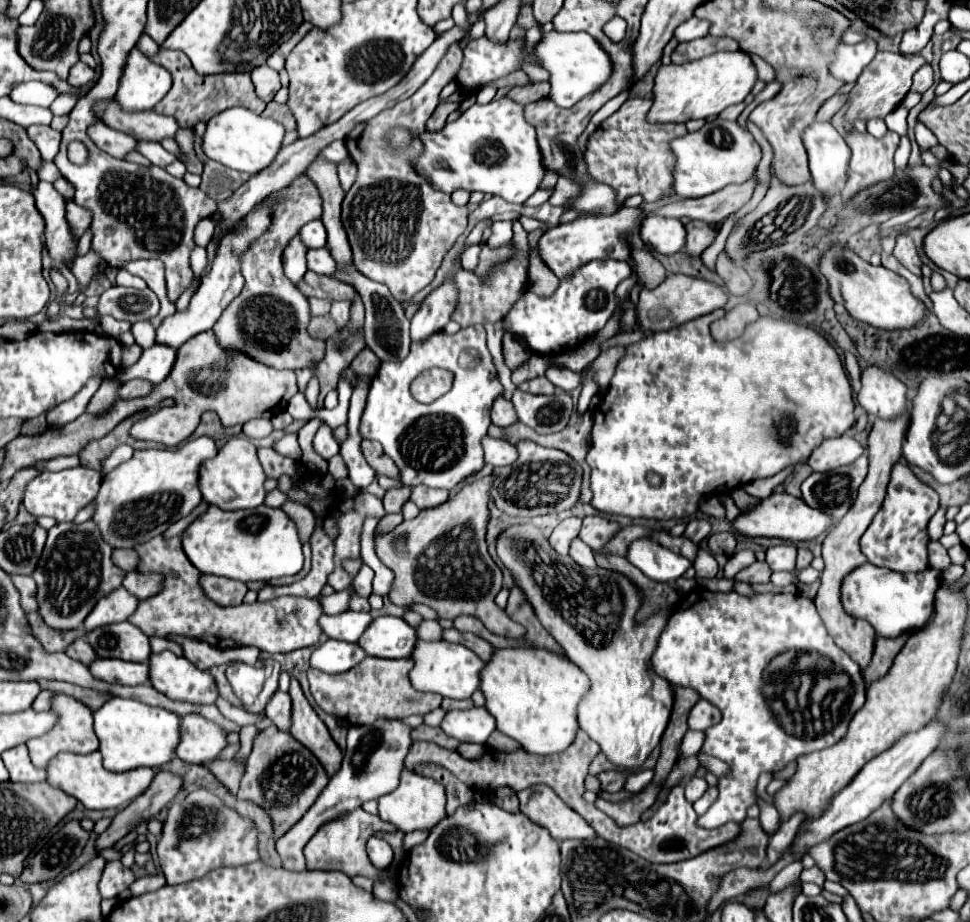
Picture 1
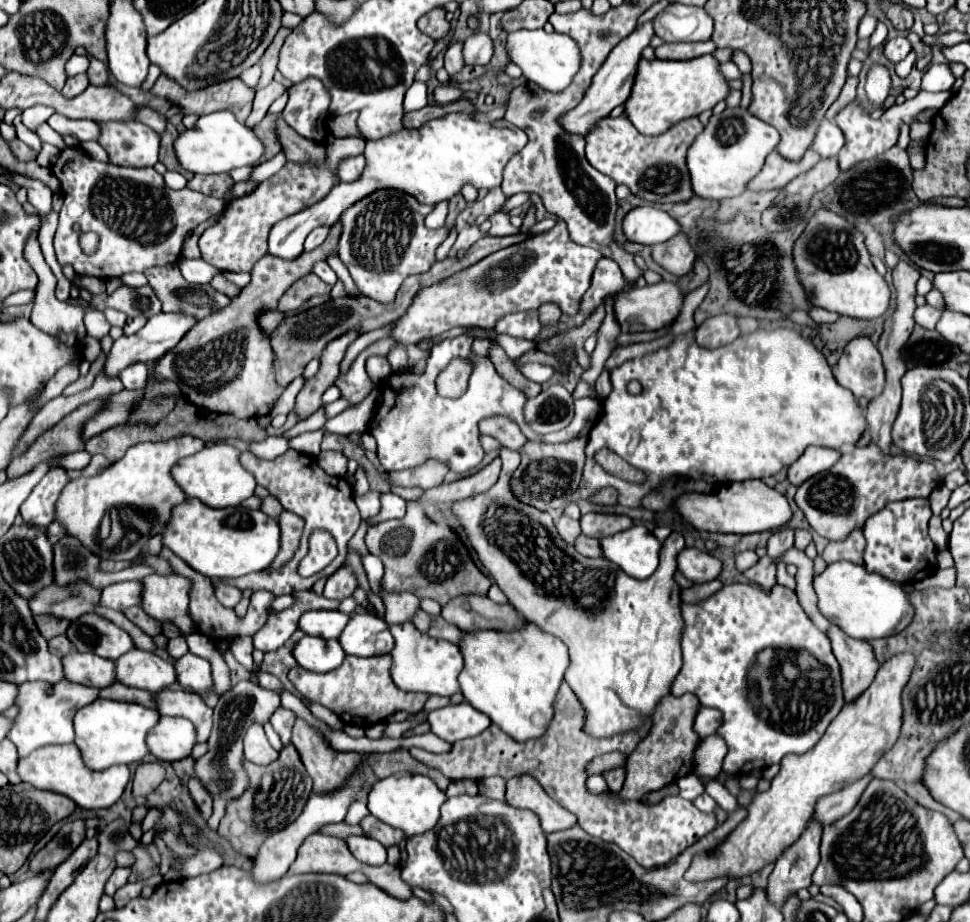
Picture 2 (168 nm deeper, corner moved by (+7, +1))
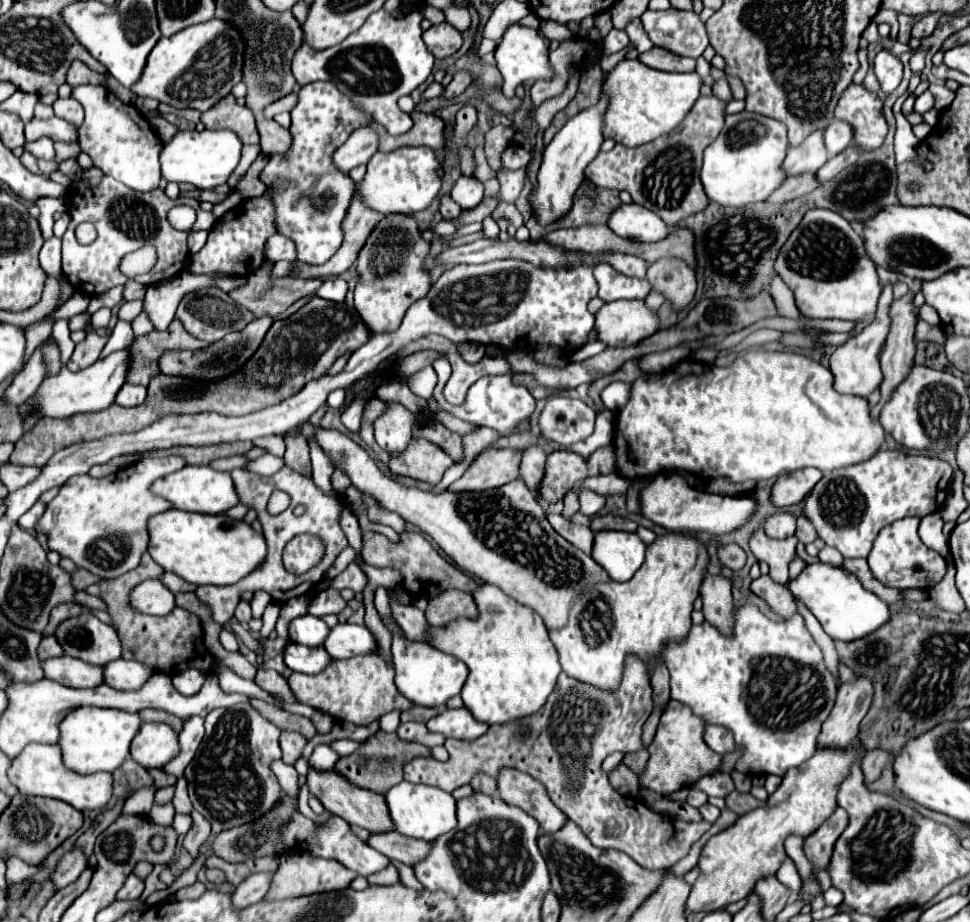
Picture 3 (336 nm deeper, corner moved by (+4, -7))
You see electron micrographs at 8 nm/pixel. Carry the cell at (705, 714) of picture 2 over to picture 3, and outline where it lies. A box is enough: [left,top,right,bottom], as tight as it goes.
[705,726,735,754]

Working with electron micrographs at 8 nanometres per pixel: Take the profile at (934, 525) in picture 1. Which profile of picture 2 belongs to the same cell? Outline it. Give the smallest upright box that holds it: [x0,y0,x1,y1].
[930,484,950,516]

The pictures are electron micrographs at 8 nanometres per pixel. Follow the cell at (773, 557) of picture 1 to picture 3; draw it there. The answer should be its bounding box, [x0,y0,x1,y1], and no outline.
[765,510,795,538]

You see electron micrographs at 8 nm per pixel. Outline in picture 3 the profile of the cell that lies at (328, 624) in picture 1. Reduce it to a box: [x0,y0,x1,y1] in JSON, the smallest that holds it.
[287,614,329,646]

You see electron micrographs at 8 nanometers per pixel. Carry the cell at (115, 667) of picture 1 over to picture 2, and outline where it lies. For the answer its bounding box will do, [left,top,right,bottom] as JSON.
[62,652,116,688]

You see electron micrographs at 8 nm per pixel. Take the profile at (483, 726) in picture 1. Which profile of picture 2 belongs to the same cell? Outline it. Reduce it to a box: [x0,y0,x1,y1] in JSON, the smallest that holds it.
[428,702,492,744]

